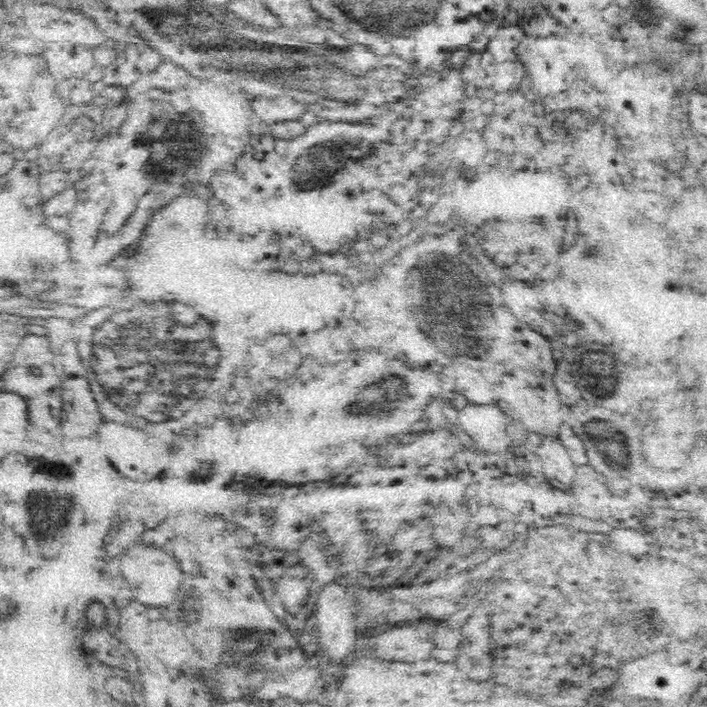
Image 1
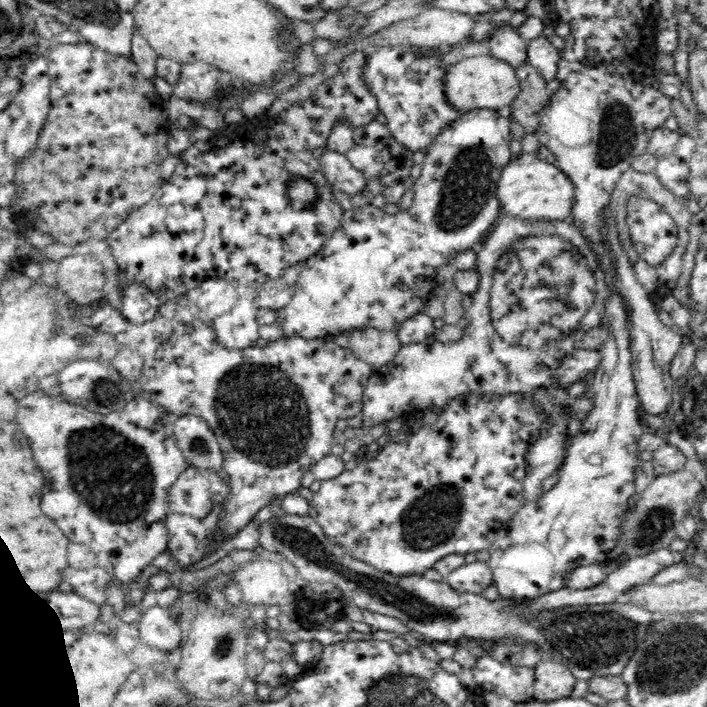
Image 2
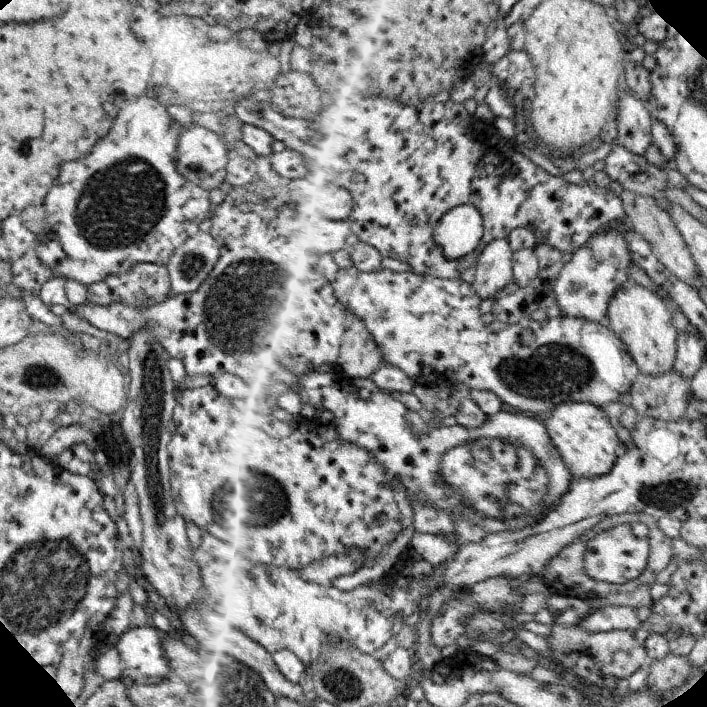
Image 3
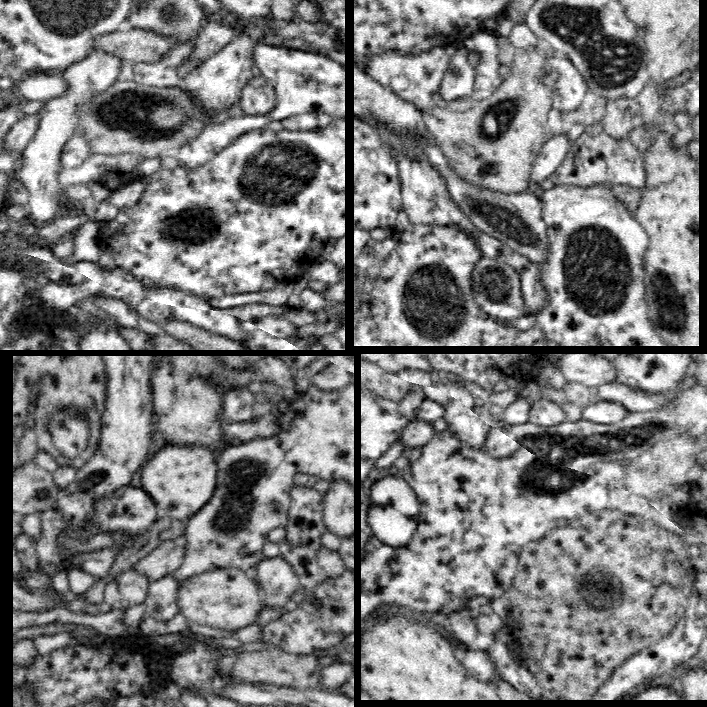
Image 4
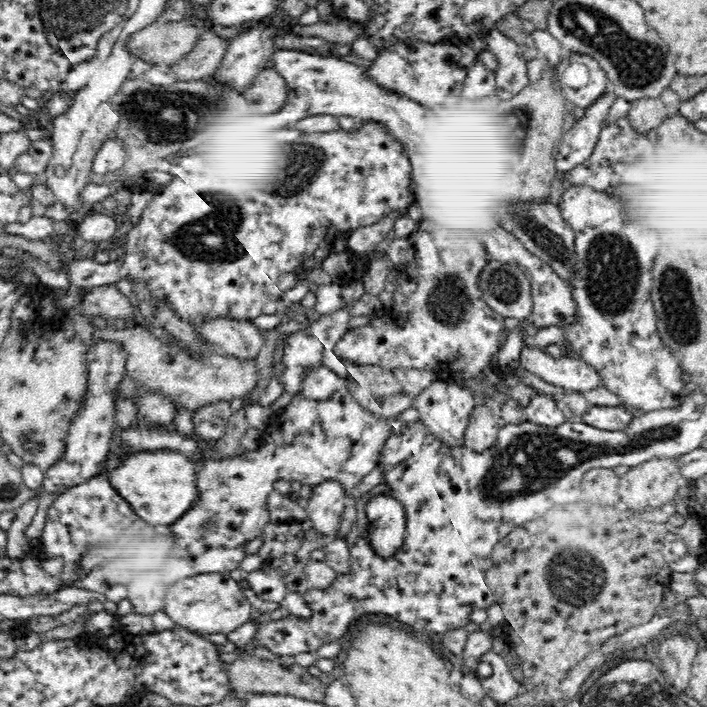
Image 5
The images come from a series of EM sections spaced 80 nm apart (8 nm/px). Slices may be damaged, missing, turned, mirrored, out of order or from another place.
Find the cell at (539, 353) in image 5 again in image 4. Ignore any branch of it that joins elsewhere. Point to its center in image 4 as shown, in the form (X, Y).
(578, 365)

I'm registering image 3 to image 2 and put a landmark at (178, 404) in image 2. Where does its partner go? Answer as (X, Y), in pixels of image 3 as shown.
(220, 229)

